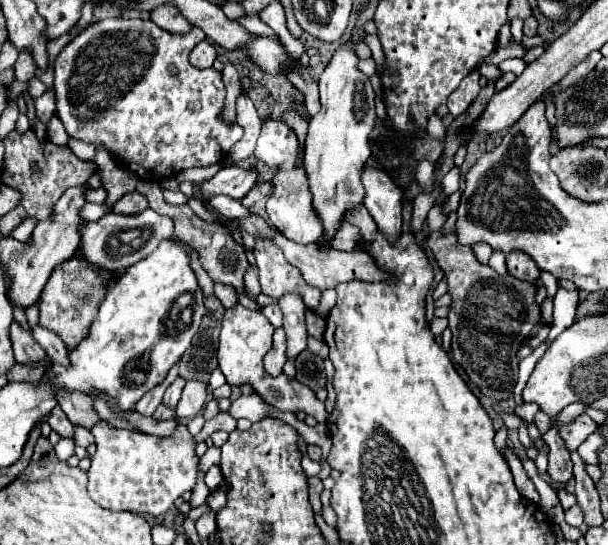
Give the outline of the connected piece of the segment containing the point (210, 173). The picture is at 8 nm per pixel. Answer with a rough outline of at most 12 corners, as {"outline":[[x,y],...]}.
{"outline":[[223,164],[193,167],[175,175],[179,183],[200,184],[211,179]]}

